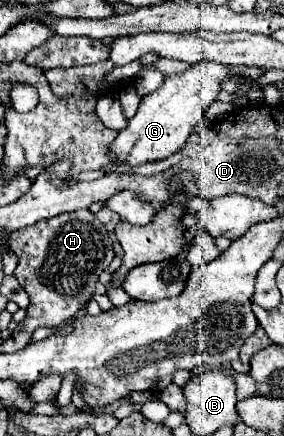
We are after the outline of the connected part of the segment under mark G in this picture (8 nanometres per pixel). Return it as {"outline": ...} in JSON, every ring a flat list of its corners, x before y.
{"outline":[[200,62,190,66,180,76,164,78,162,86,148,96,142,98,140,108,128,126,118,134,112,144,112,152,124,166,140,166,146,162,154,162,166,158,182,148,186,138,190,136,196,122,204,116,208,106,216,100,218,92,222,90,222,82,228,80,228,66]]}

